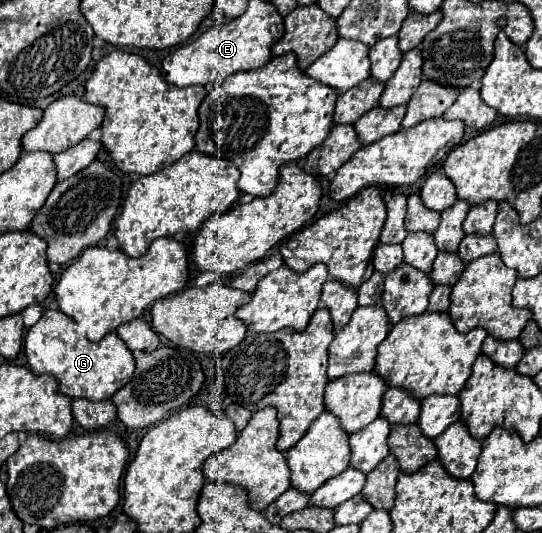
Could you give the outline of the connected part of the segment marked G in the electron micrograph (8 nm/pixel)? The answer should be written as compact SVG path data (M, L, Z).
M44 310L40 322L28 328L24 338L28 366L34 374L52 374L58 378L62 394L70 398L102 400L120 390L134 374L134 358L130 348L114 332L104 334L98 344L76 332L76 322L62 310Z

